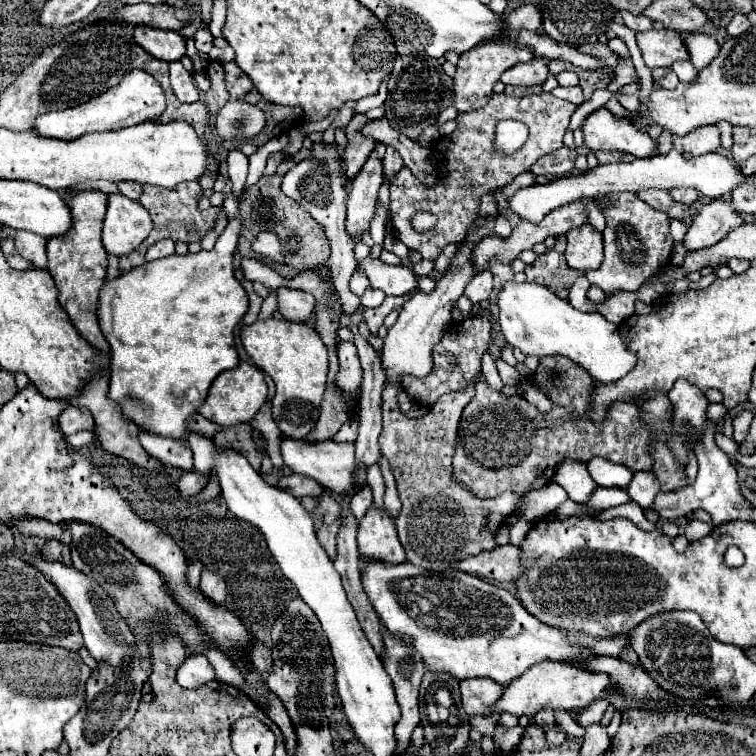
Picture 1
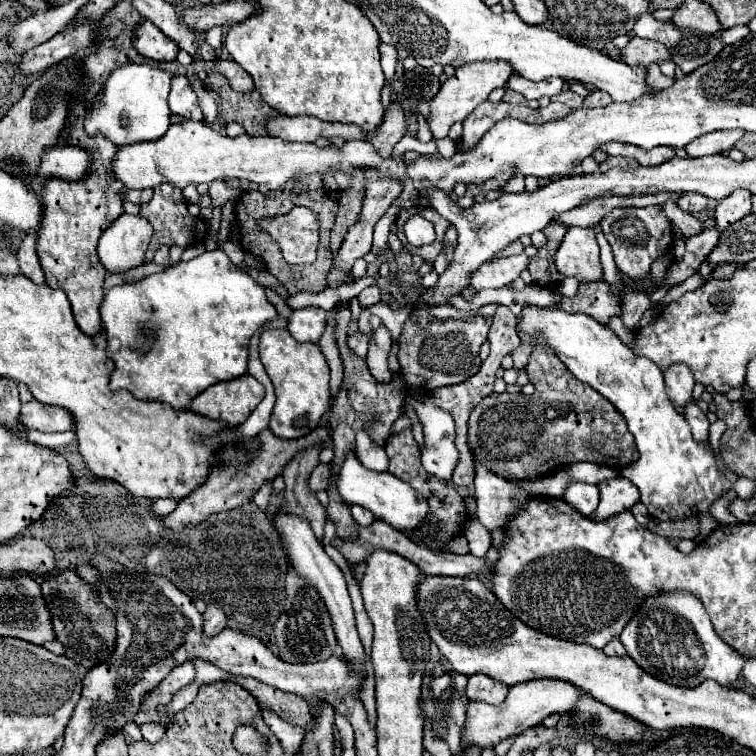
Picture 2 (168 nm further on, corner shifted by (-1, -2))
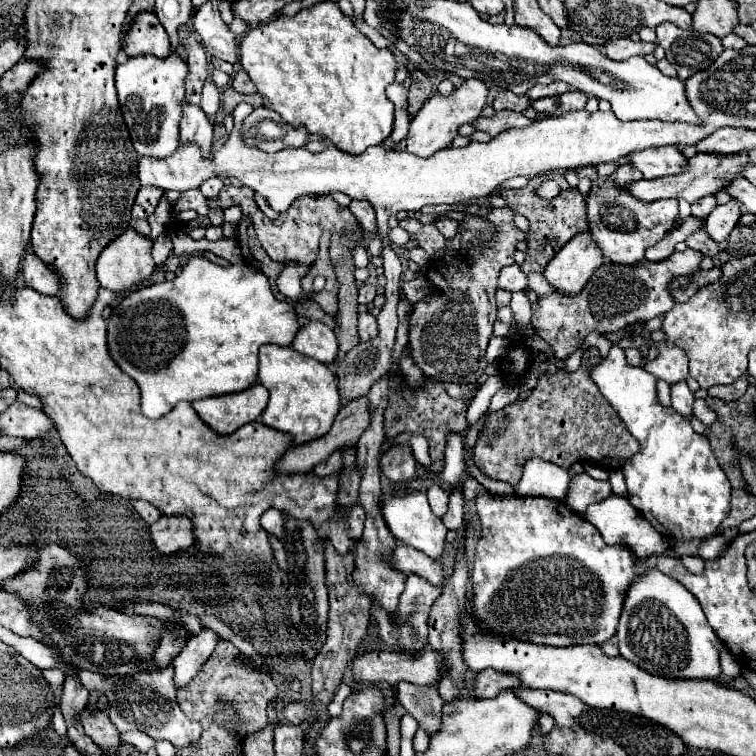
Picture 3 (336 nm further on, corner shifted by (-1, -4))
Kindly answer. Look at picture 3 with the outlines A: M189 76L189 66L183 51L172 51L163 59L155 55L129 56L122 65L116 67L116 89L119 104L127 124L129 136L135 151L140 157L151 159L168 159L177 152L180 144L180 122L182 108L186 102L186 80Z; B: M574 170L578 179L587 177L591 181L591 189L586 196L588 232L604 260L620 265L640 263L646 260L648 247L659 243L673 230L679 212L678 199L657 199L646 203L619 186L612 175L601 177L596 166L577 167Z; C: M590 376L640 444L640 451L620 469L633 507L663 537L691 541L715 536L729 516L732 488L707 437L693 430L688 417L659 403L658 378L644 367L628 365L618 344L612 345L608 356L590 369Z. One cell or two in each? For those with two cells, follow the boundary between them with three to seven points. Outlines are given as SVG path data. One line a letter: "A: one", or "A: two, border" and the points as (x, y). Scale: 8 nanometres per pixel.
A: one
B: one
C: one

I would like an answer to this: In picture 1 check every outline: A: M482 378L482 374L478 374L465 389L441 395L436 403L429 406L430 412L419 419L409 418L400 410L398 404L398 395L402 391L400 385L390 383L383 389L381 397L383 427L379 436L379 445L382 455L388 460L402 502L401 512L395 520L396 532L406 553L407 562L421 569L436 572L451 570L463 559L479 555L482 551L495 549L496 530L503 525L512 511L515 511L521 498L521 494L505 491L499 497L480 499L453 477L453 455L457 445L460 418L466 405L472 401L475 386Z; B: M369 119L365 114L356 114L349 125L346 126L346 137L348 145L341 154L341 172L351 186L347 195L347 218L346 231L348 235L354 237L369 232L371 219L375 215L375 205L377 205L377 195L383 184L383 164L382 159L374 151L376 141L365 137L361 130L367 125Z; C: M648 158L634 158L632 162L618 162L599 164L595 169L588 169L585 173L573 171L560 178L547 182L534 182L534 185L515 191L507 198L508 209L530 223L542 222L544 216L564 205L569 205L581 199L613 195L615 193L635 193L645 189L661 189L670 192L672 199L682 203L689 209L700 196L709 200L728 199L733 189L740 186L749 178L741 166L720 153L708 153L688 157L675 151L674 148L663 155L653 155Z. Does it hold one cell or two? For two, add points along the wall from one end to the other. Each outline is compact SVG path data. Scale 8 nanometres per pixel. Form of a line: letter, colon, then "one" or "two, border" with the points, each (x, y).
A: one
B: two, border (373, 150), (369, 153), (351, 182)
C: two, border (669, 191), (672, 188), (689, 187), (694, 188), (700, 195)

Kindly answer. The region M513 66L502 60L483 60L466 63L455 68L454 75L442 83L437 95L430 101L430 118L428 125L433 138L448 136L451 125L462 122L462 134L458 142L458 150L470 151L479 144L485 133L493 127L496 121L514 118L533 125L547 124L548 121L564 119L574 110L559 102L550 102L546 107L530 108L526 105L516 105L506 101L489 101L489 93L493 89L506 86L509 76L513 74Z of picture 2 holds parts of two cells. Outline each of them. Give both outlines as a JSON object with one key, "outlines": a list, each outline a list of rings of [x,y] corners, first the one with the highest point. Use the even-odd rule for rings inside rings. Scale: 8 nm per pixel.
{"outlines":[[[[483,60],[456,67],[454,75],[442,83],[441,89],[430,101],[430,118],[427,121],[433,138],[447,137],[453,123],[465,121],[480,103],[488,100],[493,89],[506,86],[509,76],[514,72],[512,70],[513,66],[502,60]]],[[[485,101],[480,103],[473,113],[462,121],[462,134],[458,150],[470,151],[479,144],[485,133],[496,121],[514,118],[533,125],[547,124],[548,121],[564,119],[574,110],[559,102],[550,102],[546,107],[530,108],[506,101]]]]}

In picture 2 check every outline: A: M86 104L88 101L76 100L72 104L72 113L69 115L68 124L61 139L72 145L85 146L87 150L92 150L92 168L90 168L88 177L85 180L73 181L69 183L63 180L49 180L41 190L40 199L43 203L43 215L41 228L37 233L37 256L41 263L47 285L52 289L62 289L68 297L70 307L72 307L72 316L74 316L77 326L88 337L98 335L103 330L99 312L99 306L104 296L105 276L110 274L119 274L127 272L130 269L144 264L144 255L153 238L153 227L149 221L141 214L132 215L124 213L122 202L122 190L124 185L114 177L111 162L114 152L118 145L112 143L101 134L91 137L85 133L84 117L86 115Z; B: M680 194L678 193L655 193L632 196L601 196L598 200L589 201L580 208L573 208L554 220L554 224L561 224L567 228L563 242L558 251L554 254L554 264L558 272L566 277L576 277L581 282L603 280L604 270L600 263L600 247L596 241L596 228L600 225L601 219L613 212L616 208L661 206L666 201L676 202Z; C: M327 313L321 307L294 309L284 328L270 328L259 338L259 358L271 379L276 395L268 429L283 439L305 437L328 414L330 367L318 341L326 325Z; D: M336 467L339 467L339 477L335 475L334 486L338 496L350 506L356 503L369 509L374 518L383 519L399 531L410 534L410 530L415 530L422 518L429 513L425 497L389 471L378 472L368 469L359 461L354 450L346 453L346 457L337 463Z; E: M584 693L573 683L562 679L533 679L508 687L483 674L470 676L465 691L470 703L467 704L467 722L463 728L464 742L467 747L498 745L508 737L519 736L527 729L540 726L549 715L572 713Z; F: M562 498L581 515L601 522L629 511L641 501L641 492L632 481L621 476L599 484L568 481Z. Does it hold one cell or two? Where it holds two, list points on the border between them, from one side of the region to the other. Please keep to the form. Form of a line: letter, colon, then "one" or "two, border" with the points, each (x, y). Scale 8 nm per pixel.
A: two, border (123, 213), (119, 214), (102, 231), (97, 241), (96, 253), (98, 259), (108, 272)
B: two, border (567, 228), (575, 226), (594, 229)
C: two, border (285, 327), (295, 339), (301, 342), (310, 341), (317, 344)
D: one
E: two, border (509, 687), (504, 699), (499, 704), (495, 705), (476, 700), (470, 701)
F: two, border (598, 484), (599, 500), (591, 516)

